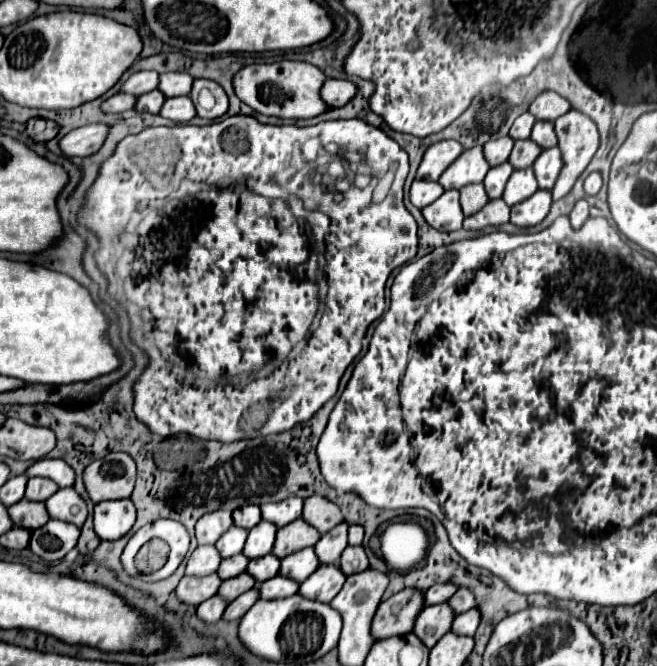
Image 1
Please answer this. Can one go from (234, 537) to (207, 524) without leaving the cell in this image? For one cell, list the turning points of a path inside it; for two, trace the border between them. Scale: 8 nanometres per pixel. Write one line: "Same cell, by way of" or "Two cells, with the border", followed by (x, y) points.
Two cells, with the border (215, 545), (216, 541), (218, 541), (218, 539), (220, 539), (220, 537), (226, 531), (228, 531), (230, 527), (233, 526)

